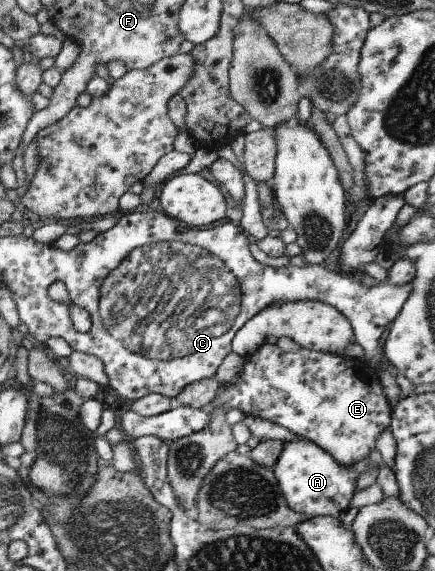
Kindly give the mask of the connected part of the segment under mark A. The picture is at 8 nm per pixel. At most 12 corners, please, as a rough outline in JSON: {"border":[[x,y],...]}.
{"border":[[283,442],[272,472],[290,510],[338,515],[369,458],[339,466],[313,442]]}

